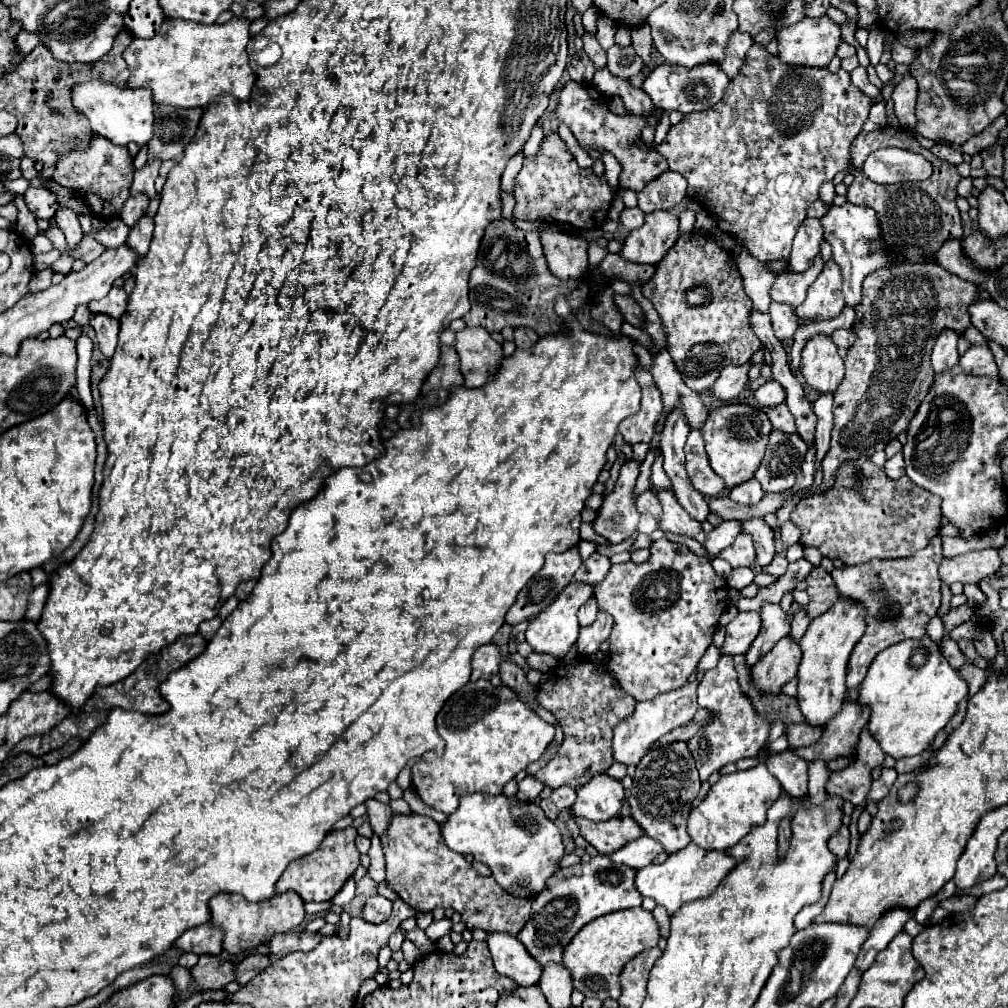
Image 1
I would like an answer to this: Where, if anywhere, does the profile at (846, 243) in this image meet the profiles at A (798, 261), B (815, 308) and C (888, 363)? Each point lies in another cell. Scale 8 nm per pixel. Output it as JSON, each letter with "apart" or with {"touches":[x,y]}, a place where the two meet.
{"A":{"touches":[822,228]},"B":{"touches":[842,279]},"C":{"touches":[868,275]}}

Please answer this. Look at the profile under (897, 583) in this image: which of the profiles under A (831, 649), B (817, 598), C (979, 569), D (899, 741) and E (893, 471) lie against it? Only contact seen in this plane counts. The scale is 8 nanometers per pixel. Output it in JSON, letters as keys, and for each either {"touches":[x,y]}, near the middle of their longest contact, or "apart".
{"A":{"touches":[861,636]},"B":{"touches":[834,584]},"C":{"touches":[938,569]},"D":{"touches":[884,649]},"E":"apart"}

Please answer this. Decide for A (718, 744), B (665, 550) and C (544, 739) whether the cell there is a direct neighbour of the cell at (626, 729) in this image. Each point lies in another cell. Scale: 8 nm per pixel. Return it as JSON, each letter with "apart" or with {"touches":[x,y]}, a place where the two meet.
{"A":{"touches":[696,695]},"B":{"touches":[663,692]},"C":"apart"}

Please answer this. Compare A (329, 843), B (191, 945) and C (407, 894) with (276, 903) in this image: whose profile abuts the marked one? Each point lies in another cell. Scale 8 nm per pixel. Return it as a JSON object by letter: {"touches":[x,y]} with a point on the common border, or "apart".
{"A":{"touches":[293,891]},"B":{"touches":[219,929]},"C":"apart"}

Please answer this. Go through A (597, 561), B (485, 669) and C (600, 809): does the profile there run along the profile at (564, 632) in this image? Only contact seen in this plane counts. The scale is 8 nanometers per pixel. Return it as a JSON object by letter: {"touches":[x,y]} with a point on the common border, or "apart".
{"A":{"touches":[583,582]},"B":"apart","C":"apart"}

